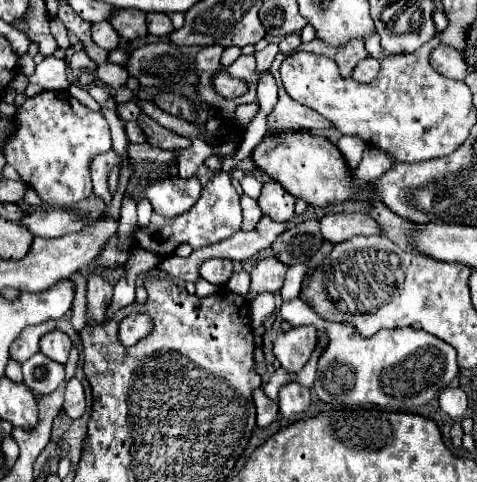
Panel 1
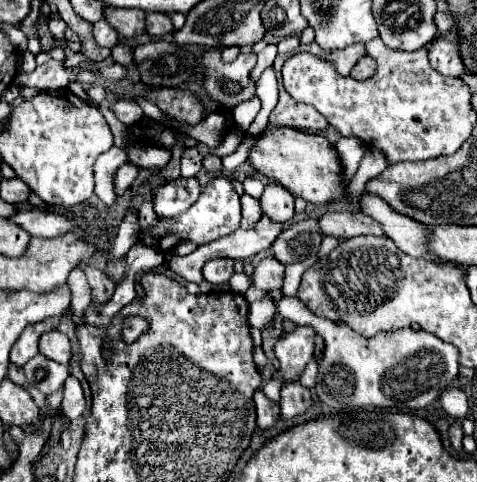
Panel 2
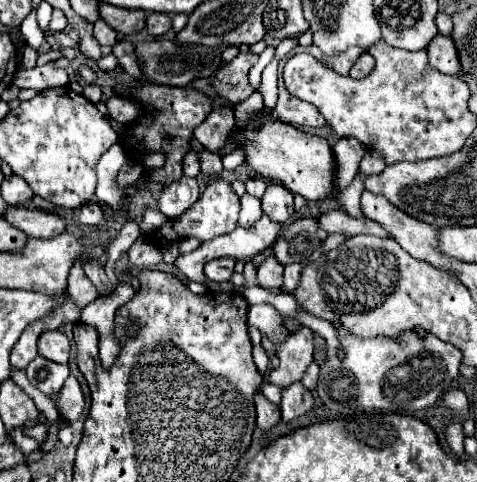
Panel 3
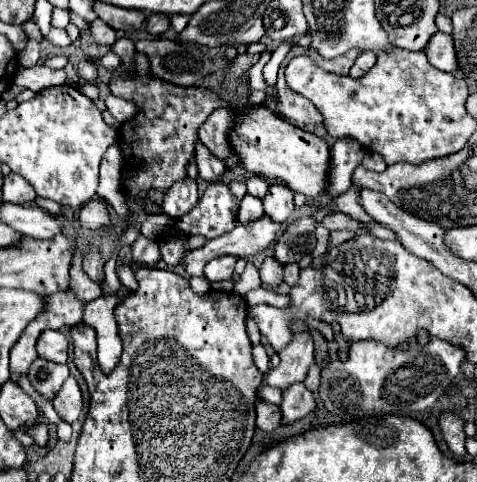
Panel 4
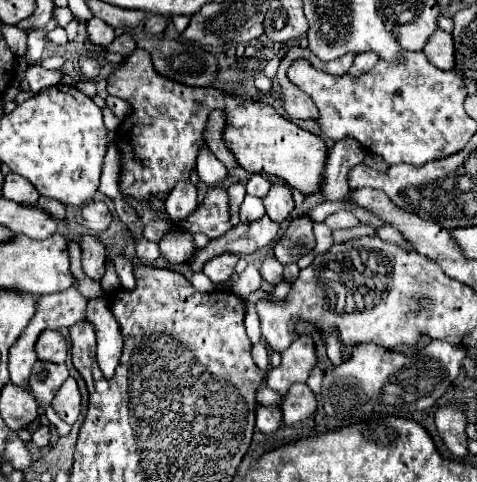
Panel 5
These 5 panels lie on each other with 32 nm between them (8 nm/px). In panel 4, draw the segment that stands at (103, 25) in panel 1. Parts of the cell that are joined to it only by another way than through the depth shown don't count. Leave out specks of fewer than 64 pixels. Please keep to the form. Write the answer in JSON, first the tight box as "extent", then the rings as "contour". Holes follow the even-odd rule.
{"extent":[90,18,116,46],"contour":[[[100,18],[90,22],[90,32],[92,32],[92,38],[104,46],[112,46],[116,40],[116,32],[106,22],[102,22]]]}

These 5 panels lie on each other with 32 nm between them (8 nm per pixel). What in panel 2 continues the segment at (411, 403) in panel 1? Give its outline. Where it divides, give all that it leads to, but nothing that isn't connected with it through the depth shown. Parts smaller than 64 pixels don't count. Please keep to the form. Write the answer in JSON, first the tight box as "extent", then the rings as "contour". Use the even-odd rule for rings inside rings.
{"extent":[274,296,458,414],"contour":[[[282,296],[280,300],[274,300],[276,310],[282,318],[292,320],[296,324],[308,324],[314,328],[316,334],[320,334],[326,342],[326,354],[320,362],[318,382],[316,382],[316,394],[326,406],[345,406],[341,411],[348,412],[347,406],[362,406],[362,408],[382,408],[388,412],[400,412],[408,414],[418,408],[424,408],[432,404],[456,378],[458,374],[458,352],[456,346],[442,342],[440,338],[428,334],[428,332],[416,332],[412,328],[404,328],[398,332],[380,332],[374,338],[364,338],[356,332],[352,332],[346,324],[334,324],[326,318],[318,318],[312,314],[296,296]]]}

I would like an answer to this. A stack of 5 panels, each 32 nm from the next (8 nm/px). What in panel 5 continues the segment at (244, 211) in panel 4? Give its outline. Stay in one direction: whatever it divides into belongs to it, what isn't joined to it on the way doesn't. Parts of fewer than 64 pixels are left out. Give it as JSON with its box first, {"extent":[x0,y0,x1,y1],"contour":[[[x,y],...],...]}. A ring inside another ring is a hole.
{"extent":[240,196,266,222],"contour":[[[244,196],[244,202],[240,206],[240,222],[252,222],[252,220],[258,220],[262,218],[266,212],[264,212],[264,206],[262,206],[262,198],[258,196]]]}

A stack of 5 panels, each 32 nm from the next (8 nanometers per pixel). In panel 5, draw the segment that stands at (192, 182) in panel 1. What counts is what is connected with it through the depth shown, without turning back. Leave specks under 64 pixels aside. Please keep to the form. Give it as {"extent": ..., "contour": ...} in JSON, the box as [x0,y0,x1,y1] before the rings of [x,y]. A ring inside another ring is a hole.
{"extent":[164,180,198,222],"contour":[[[190,180],[178,182],[174,186],[174,190],[168,194],[168,198],[164,200],[164,206],[166,206],[166,212],[168,212],[170,220],[174,220],[174,222],[186,220],[198,206],[196,186]]]}

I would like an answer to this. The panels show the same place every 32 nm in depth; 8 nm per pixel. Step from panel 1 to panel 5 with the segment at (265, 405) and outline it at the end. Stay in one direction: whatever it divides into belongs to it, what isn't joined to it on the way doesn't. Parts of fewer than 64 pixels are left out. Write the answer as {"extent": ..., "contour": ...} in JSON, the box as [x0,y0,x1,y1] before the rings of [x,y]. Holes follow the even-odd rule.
{"extent":[256,406,282,434],"contour":[[[260,406],[256,410],[256,428],[264,434],[272,434],[282,426],[282,410],[278,406]]]}

